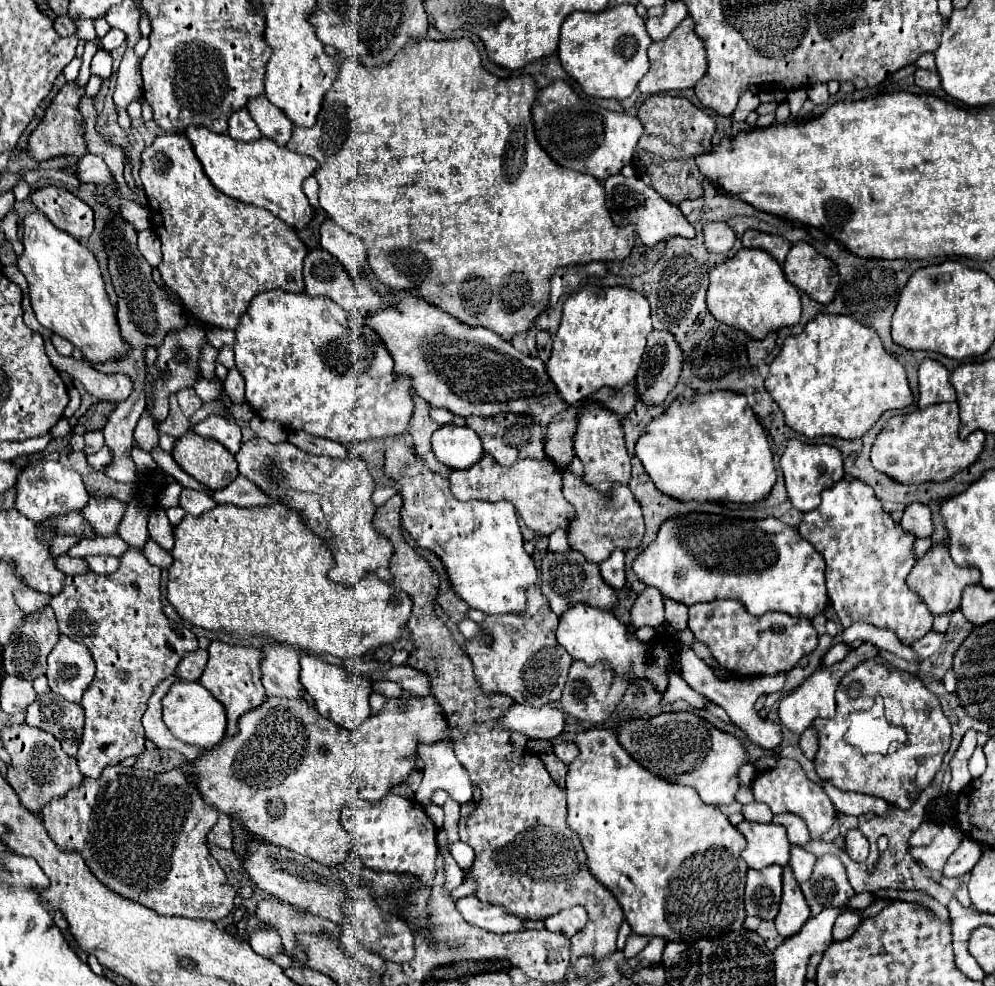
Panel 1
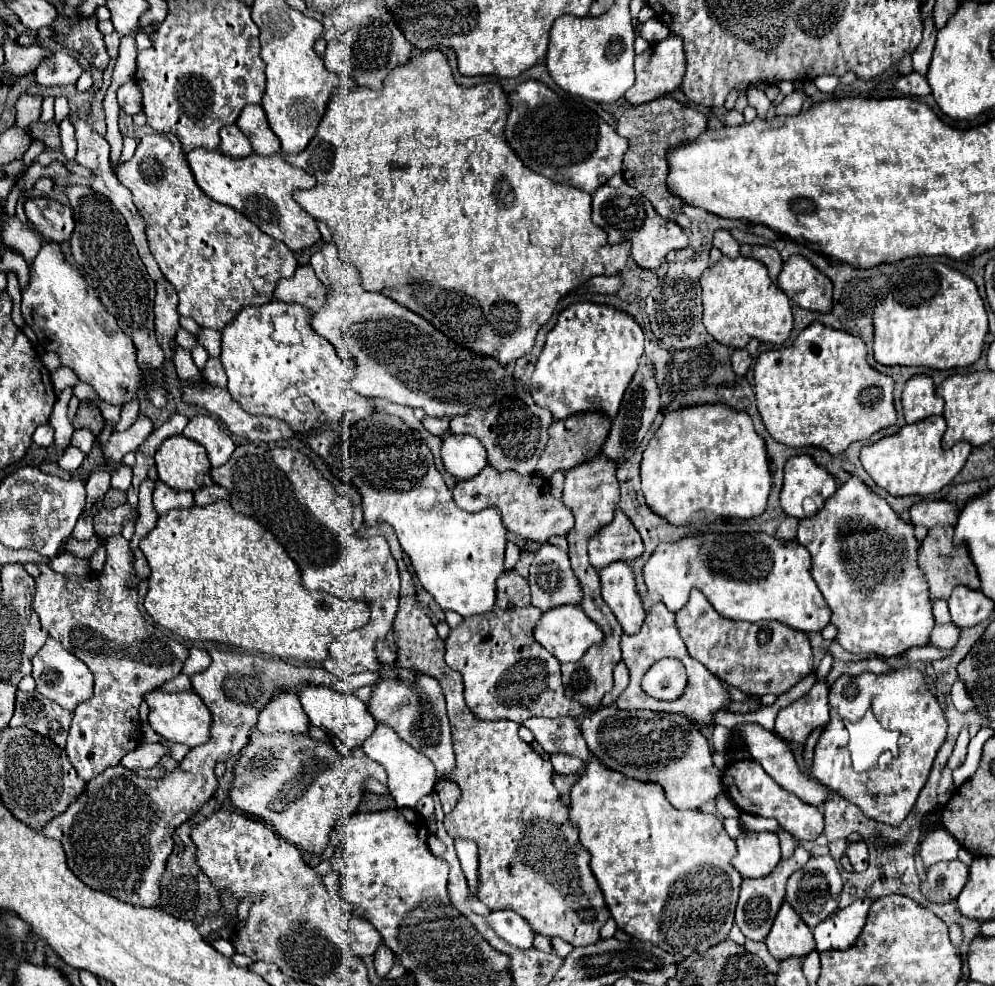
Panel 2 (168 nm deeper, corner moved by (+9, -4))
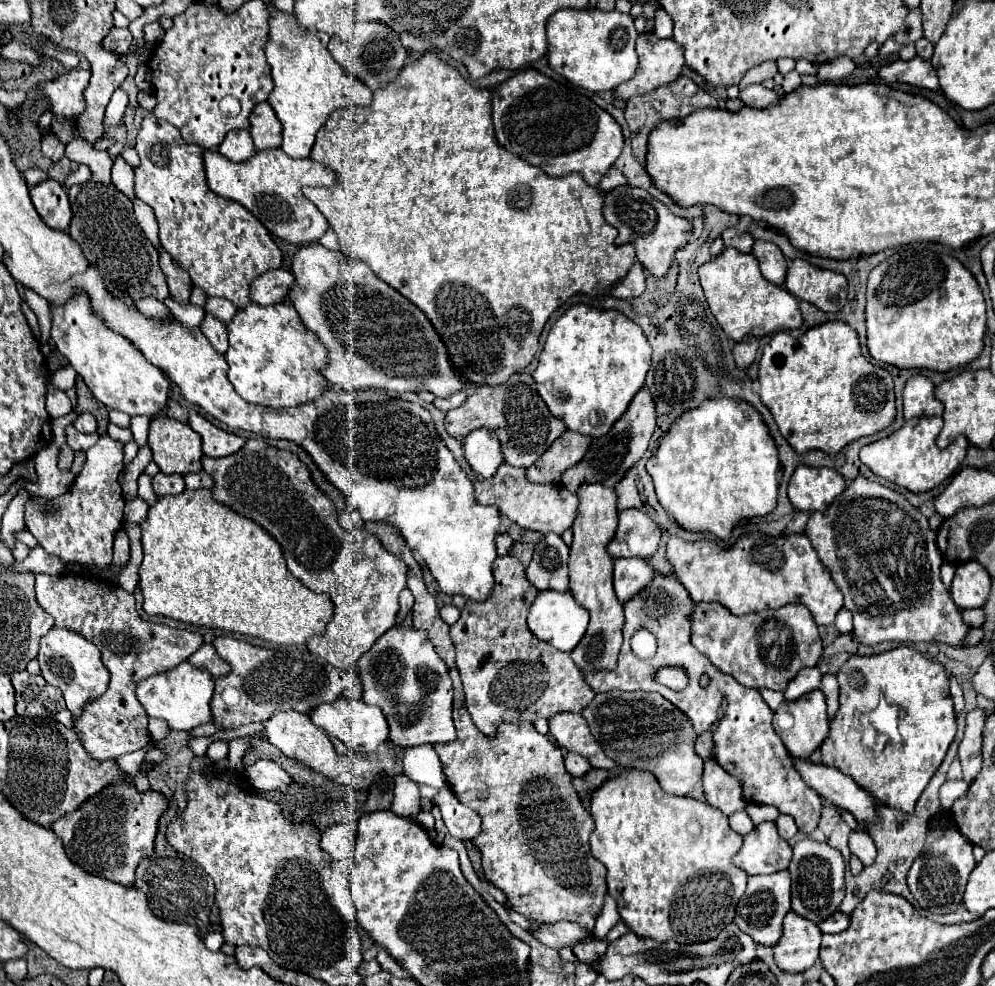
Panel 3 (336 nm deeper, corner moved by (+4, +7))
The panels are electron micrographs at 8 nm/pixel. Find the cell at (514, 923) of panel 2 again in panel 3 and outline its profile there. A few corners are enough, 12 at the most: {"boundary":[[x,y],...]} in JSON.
{"boundary":[[531,922],[529,932],[549,948],[571,946],[589,932],[571,922]]}

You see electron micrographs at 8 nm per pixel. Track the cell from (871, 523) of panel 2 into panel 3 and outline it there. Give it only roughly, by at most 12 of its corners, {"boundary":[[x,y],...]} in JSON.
{"boundary":[[857,476],[809,536],[861,644],[963,646],[927,518]]}

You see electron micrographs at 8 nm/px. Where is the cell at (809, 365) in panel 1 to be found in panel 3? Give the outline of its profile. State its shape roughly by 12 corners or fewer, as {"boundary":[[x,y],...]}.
{"boundary":[[777,332],[759,396],[797,452],[895,420],[893,376],[857,332]]}

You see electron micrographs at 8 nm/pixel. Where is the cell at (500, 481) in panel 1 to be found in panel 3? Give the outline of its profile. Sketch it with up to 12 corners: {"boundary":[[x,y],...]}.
{"boundary":[[501,464],[473,482],[527,530],[571,528],[577,496],[561,484],[529,484],[525,468]]}

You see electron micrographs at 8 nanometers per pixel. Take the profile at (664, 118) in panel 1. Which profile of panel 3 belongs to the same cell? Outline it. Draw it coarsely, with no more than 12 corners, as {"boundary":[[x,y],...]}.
{"boundary":[[689,78],[627,100],[633,156],[645,166],[657,124],[715,108]]}

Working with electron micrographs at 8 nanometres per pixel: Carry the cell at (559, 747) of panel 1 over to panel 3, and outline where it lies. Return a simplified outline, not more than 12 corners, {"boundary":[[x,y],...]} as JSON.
{"boundary":[[565,754],[571,776],[583,776],[591,764],[581,754]]}

